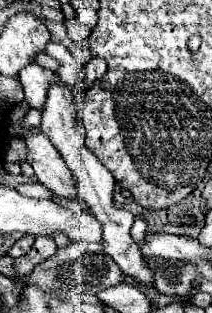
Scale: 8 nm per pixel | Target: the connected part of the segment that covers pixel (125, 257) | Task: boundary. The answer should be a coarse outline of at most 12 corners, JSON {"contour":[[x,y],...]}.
{"contour":[[49,89],[41,129],[65,159],[103,225],[103,251],[153,285],[131,237],[133,213],[115,209],[115,179],[85,147],[75,97]]}

